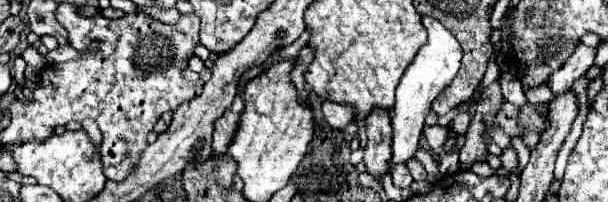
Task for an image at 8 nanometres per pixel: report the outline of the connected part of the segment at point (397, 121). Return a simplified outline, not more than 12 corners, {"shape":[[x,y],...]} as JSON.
{"shape":[[430,16],[396,86],[392,166],[410,160],[462,46]]}

